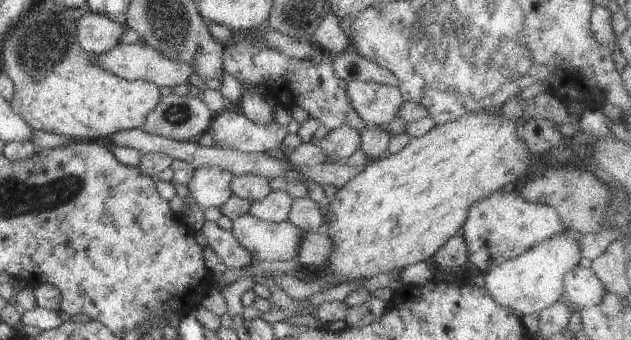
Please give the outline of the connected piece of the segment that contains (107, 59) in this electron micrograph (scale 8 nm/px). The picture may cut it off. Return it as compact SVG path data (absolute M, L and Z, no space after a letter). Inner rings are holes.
M118 43L110 52L94 55L90 60L92 64L98 64L100 68L104 68L106 72L112 72L120 78L134 81L140 79L142 81L150 81L160 86L178 86L186 84L188 78L194 74L194 68L188 62L174 62L166 56L162 56L160 52L156 52L154 48L150 48L144 43Z

